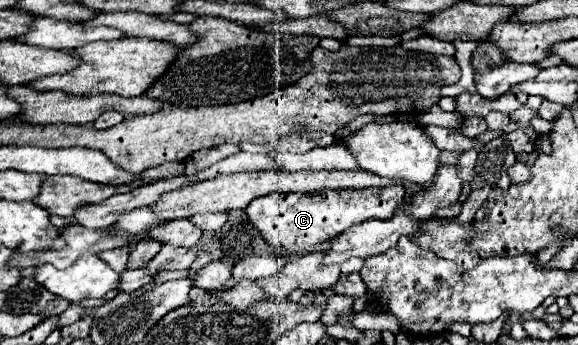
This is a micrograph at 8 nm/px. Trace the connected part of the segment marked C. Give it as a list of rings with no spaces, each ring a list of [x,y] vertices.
[[[401,184],[397,186],[387,186],[387,188],[367,188],[367,190],[327,190],[321,194],[265,194],[255,198],[247,206],[247,216],[251,224],[257,226],[261,236],[277,250],[285,250],[287,254],[307,254],[311,252],[317,244],[323,244],[325,240],[337,236],[339,232],[347,230],[349,226],[361,224],[365,220],[377,218],[377,220],[387,220],[387,216],[393,216],[393,212],[405,202],[405,188]]]

